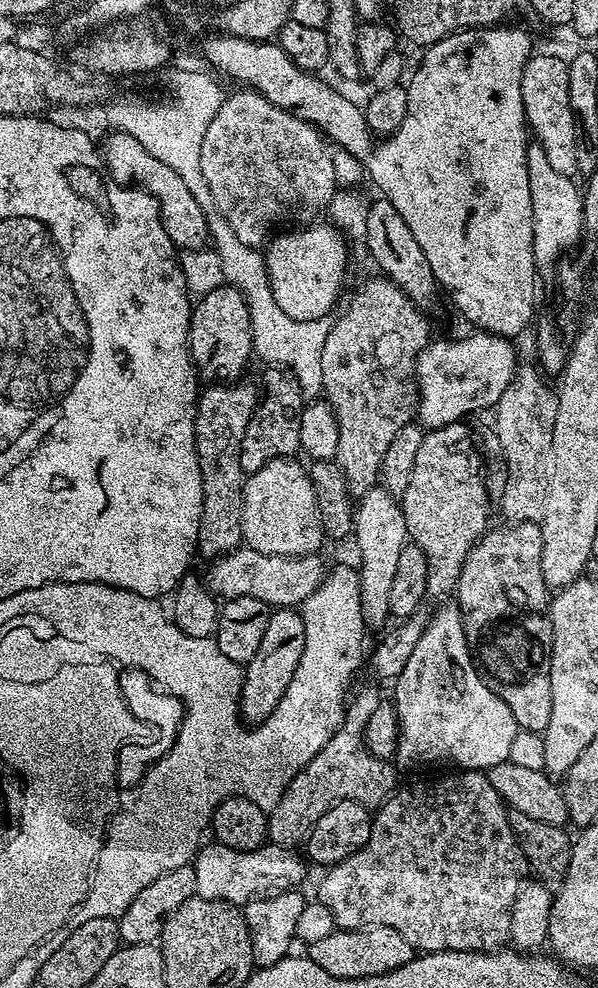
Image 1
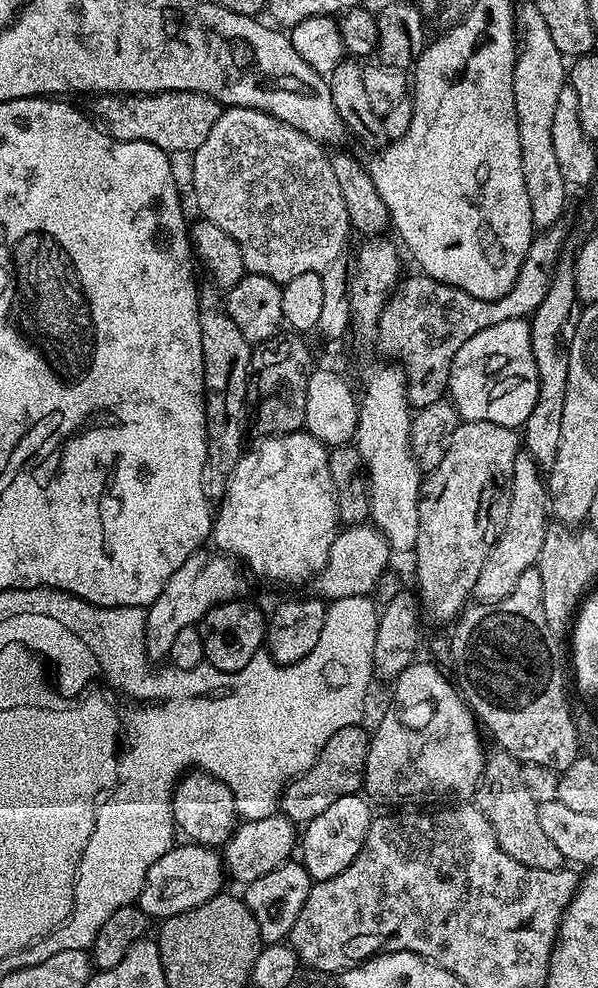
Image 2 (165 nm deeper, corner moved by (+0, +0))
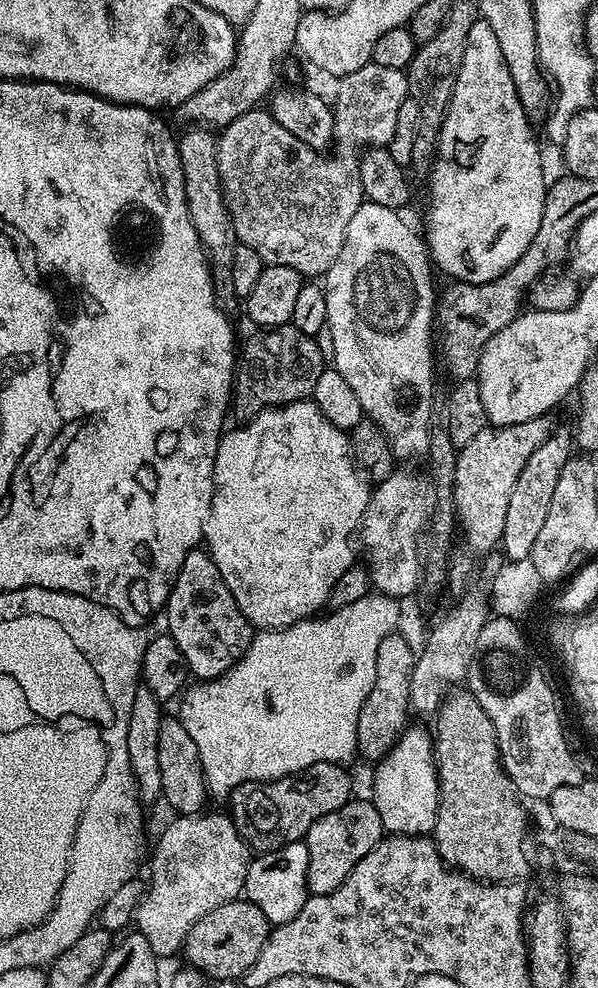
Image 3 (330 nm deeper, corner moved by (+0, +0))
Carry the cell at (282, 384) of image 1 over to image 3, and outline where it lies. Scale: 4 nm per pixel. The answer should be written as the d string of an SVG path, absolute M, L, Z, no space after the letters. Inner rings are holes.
M290 322L277 328L257 331L255 334L257 336L250 337L245 344L243 341L242 351L238 356L238 371L232 381L230 412L233 417L236 415L240 422L251 420L266 408L282 408L285 404L296 404L299 400L309 399L326 367L315 336L302 334L302 330L298 330Z

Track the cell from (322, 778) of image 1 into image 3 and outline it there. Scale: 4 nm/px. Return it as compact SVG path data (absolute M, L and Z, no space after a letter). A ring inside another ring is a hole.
M180 814L164 828L152 852L152 873L146 876L146 891L140 899L134 917L135 931L141 932L150 942L157 958L172 956L184 947L184 940L194 930L194 922L206 918L210 910L218 910L226 902L237 899L244 891L246 870L250 859L248 843L236 829L231 815Z

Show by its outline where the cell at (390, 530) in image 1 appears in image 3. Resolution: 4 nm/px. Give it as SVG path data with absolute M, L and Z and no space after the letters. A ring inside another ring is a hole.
M365 202L354 210L354 218L350 218L350 226L346 226L346 238L342 242L342 250L338 250L338 258L322 277L322 287L326 294L326 314L328 315L327 327L330 335L334 337L334 358L331 363L346 378L350 390L354 390L354 395L358 397L358 402L362 406L364 416L373 420L386 434L386 438L392 447L392 453L396 455L397 461L404 462L411 456L423 457L428 451L428 437L432 430L434 417L432 417L432 352L434 356L434 344L432 348L432 328L434 329L434 313L438 303L437 289L432 289L433 265L426 251L425 241L421 233L416 232L403 220L401 213L394 208L378 206L371 202Z

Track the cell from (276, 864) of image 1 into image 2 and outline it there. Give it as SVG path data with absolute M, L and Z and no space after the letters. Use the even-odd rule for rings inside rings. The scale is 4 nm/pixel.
M191 842L177 843L166 854L158 858L158 862L154 862L149 868L144 885L140 890L138 897L138 907L141 908L150 918L157 916L157 921L163 922L169 920L174 914L182 914L186 910L190 910L194 906L202 906L202 902L206 902L210 898L221 895L220 888L226 881L226 869L224 861L219 851L206 848L202 844L193 844Z

